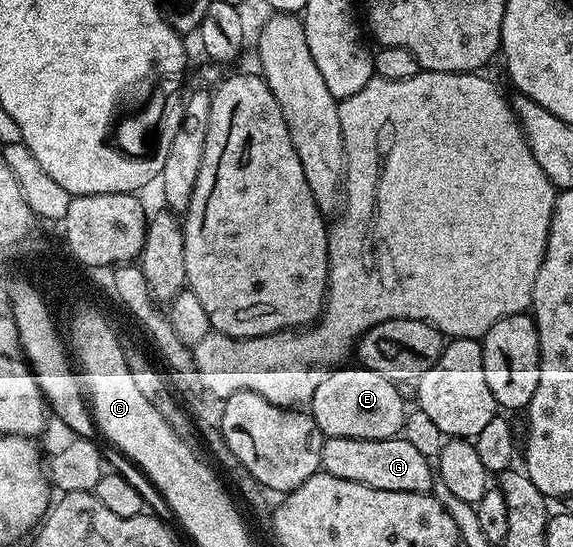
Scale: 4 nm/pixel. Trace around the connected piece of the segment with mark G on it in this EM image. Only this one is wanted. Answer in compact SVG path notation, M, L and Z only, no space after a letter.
M399 435L396 437L389 437L383 441L377 441L376 439L348 439L347 437L327 437L323 440L322 450L320 451L320 459L322 460L320 469L321 472L328 475L336 475L336 479L352 479L356 483L364 483L368 487L376 487L377 489L383 489L384 491L408 491L409 493L430 493L434 488L434 482L436 480L436 469L430 461L413 445L410 441L405 441L405 436Z

